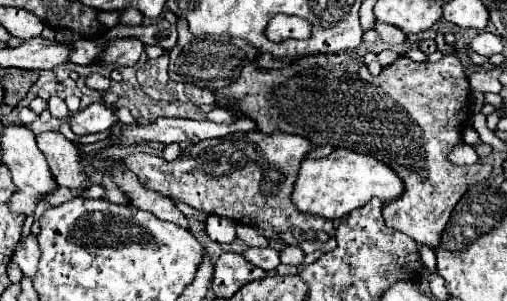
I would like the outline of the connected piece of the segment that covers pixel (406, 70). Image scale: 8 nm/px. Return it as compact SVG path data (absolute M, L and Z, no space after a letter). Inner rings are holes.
M349 52L349 54L329 54L329 56L303 56L297 62L269 70L261 68L259 64L247 64L237 82L231 86L215 90L217 100L221 96L237 96L241 100L241 108L237 112L249 116L257 122L261 132L285 130L289 134L299 134L311 140L315 146L331 144L333 148L347 148L359 154L369 154L387 166L391 166L397 176L405 182L405 192L385 204L383 218L385 224L393 230L399 230L411 236L417 244L431 246L437 250L441 242L441 234L449 222L449 216L455 204L461 200L469 184L489 178L491 164L475 162L471 166L455 166L447 160L447 154L455 144L461 142L461 130L465 128L465 120L471 110L469 102L469 82L463 74L463 66L457 56L445 54L437 62L419 64L411 60L407 54L401 54L397 62L385 66L379 76L371 76L367 66L363 64L363 56Z

